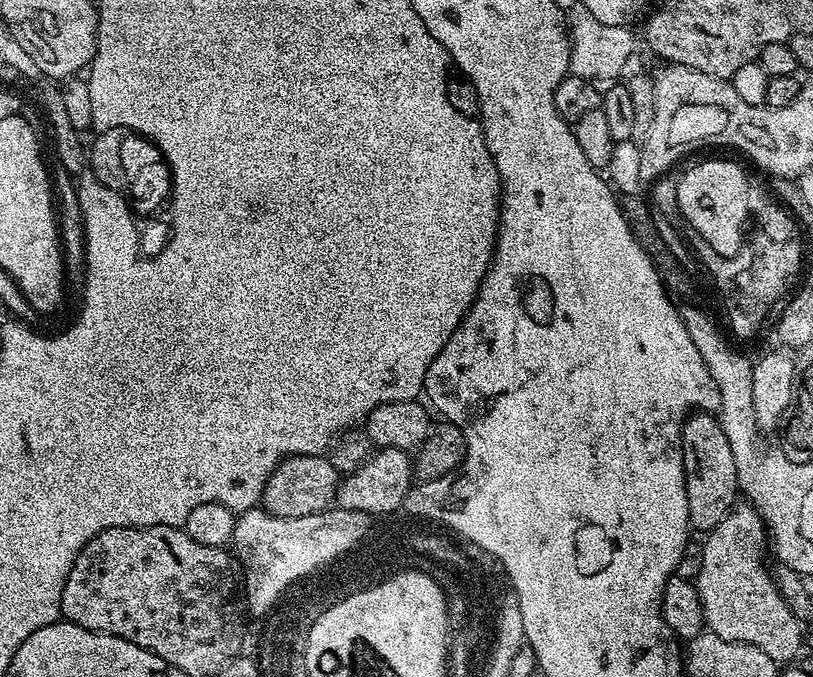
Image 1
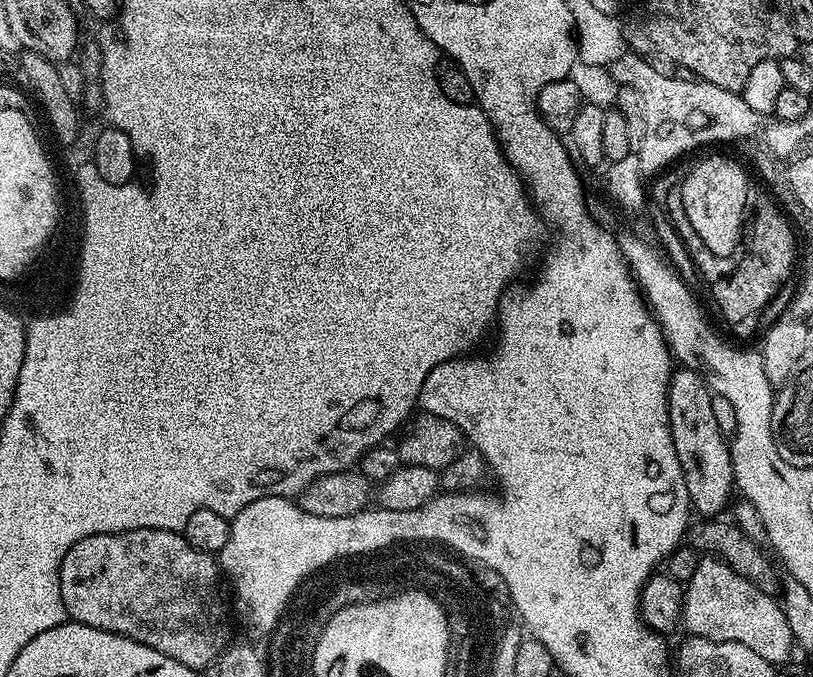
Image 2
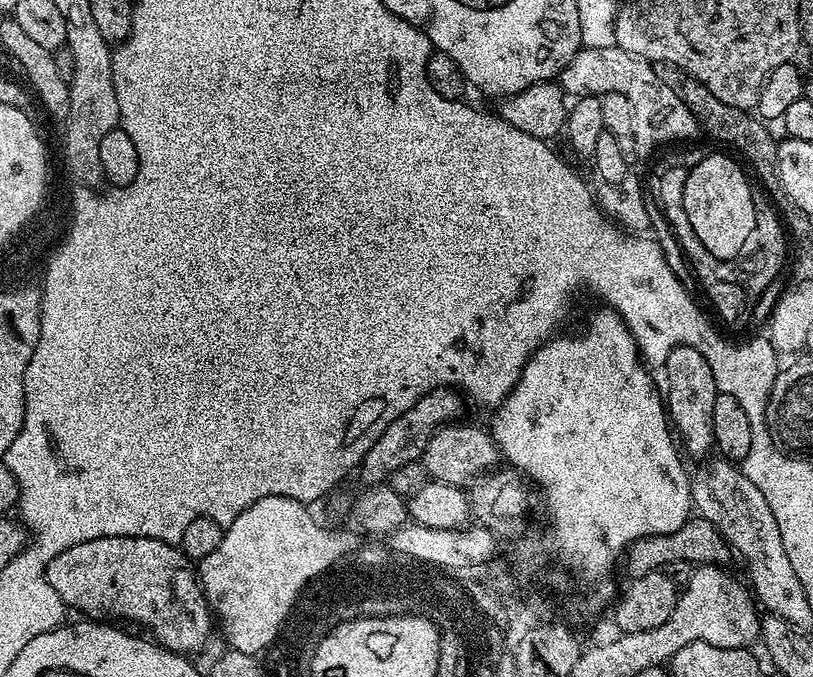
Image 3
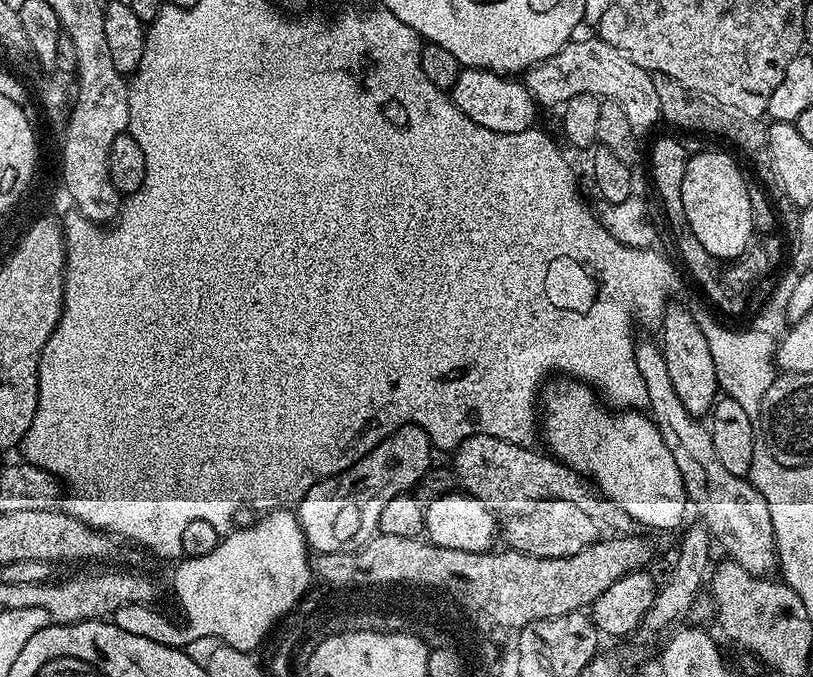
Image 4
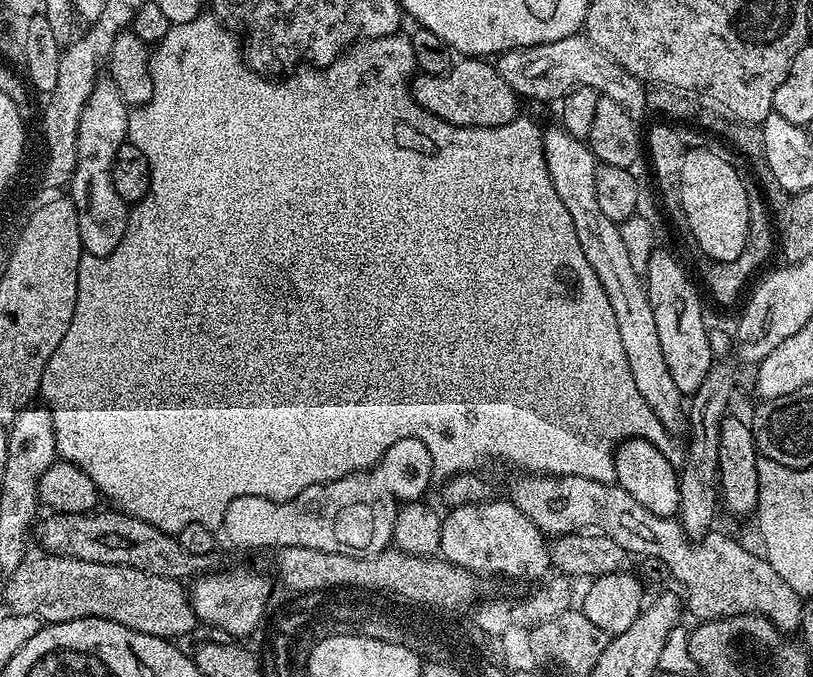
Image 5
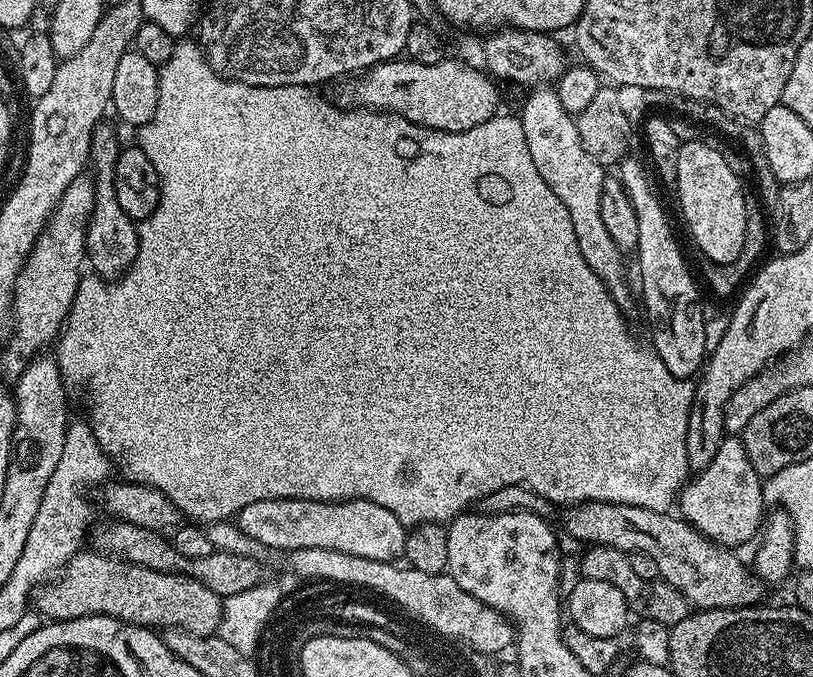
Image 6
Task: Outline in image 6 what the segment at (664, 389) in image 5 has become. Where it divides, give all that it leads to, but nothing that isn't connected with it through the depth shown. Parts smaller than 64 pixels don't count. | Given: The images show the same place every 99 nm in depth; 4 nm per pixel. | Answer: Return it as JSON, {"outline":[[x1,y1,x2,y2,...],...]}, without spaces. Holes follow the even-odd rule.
{"outline":[[540,86,528,96,524,109,518,112,522,122,522,130,526,130,526,146,530,146,530,158,534,158,534,166,538,166,538,174,546,181,546,186,558,194,558,202,566,206,570,214,570,223,574,226,574,238,578,238,578,250,582,250,582,258,586,258,586,266,598,274,600,281,608,288,612,300,620,311,631,313,634,289,628,282,626,256,614,246,614,238,606,231,602,223,601,199,602,182,606,175,605,165,594,162,590,153,582,146,582,138,578,138,578,126,572,115,558,102,555,87]]}

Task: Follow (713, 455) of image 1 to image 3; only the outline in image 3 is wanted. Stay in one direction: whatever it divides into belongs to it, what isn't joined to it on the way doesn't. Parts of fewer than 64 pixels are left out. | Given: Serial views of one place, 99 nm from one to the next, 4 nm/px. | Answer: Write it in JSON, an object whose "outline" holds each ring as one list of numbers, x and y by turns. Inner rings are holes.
{"outline":[[679,344,666,358,662,372,668,379,666,392,666,415,675,431,684,435,684,444,692,456,704,456,713,451,712,419,714,418,714,398,718,391,718,380,712,373,713,361,707,360,701,349,689,344],[712,363,712,364,711,364],[680,431,680,432,679,432]]}

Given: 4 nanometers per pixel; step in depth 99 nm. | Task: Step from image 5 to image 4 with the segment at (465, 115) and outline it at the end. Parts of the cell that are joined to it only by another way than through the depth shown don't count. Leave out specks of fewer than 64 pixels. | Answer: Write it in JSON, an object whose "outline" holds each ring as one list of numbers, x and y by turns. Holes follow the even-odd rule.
{"outline":[[461,67,458,82,450,89,452,102,478,126,486,126,486,130,494,130,502,134,518,134,522,130,533,127,537,123,536,99,530,94,527,83,520,84,516,78,505,78,498,72,487,72,484,68]]}

